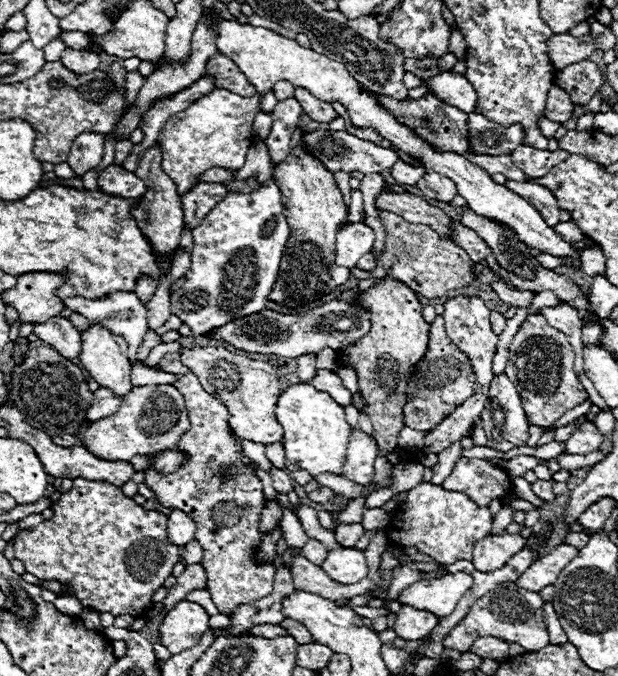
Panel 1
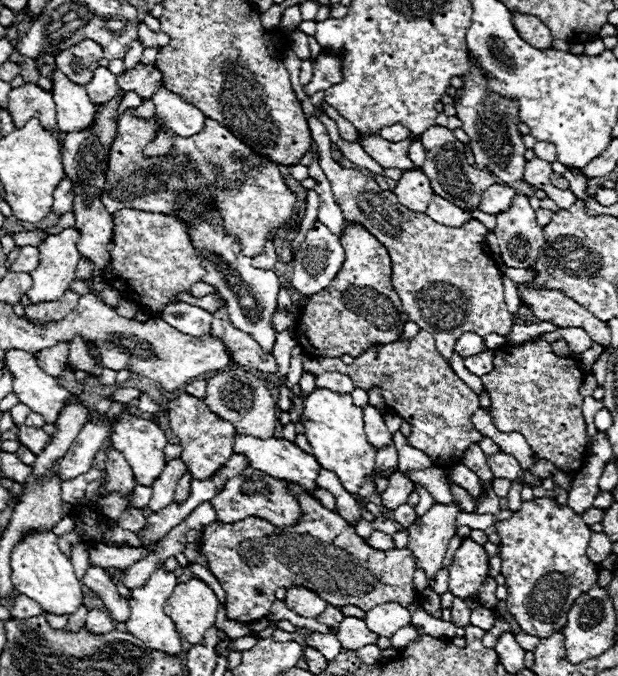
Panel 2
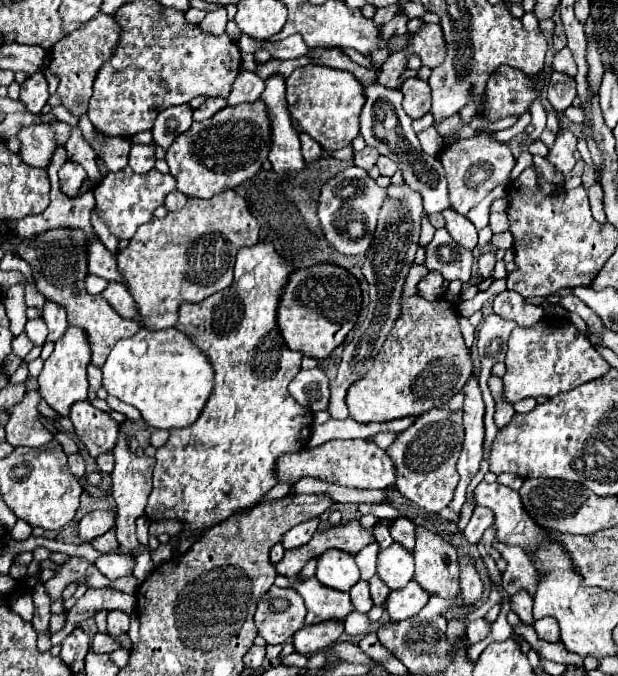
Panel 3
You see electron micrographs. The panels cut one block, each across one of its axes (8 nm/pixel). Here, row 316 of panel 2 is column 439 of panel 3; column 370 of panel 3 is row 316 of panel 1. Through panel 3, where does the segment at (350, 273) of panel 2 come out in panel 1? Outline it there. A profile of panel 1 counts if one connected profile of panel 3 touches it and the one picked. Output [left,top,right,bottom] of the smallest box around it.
[336,278,430,456]

